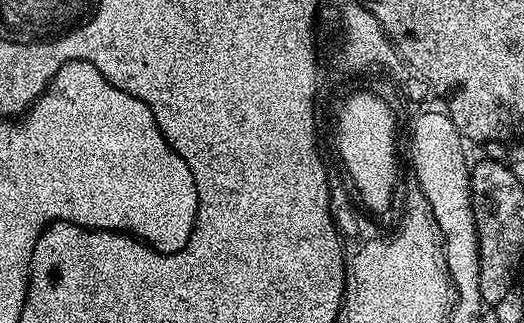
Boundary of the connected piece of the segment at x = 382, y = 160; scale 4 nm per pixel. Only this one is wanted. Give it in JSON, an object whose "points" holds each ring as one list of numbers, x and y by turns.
{"points":[[369,91,355,93,344,103,340,112,342,120,342,139,339,140,340,158,345,173,348,174,357,187,359,203,374,206,376,209,384,209,387,206,392,182,394,182,394,160,390,156,392,152,392,125,397,115,386,103,381,95,371,94]]}

